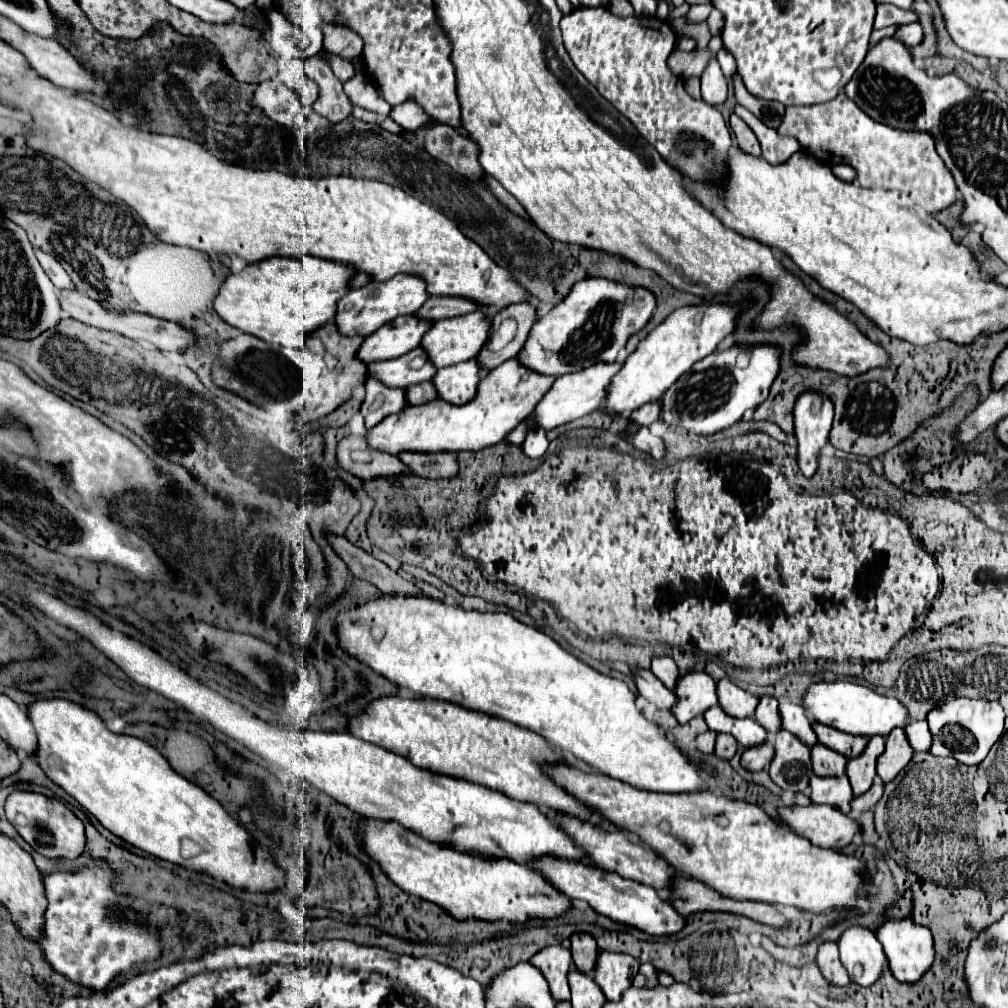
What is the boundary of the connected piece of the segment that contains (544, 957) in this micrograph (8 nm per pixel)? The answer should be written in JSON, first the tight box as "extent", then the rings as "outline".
{"extent":[531,944,571,1000],"outline":[[[551,944],[541,948],[531,962],[539,966],[543,976],[549,982],[551,996],[555,1000],[569,1000],[569,986],[567,986],[567,972],[571,968],[571,952],[561,944]]]}

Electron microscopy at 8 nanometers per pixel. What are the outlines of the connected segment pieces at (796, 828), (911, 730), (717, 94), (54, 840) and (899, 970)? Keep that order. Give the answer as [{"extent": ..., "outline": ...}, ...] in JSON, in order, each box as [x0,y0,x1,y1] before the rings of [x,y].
[{"extent":[777,804,859,850],"outline":[[[825,804],[781,806],[777,812],[793,832],[821,848],[839,850],[847,846],[859,832],[859,826],[853,818],[847,818],[839,810]]]},{"extent":[903,720,931,752],"outline":[[[925,720],[923,722],[909,722],[907,726],[903,726],[903,730],[905,730],[907,740],[915,752],[925,752],[931,748],[931,734],[929,734]]]},{"extent":[701,58,729,106],"outline":[[[711,58],[709,64],[705,66],[703,74],[701,74],[701,96],[703,102],[717,106],[723,104],[727,98],[727,88],[729,88],[729,80],[725,78],[725,74],[721,72],[717,58]]]},{"extent":[5,790,85,860],"outline":[[[15,790],[7,798],[5,814],[9,822],[15,826],[15,830],[25,838],[25,842],[43,856],[73,860],[83,852],[83,846],[85,846],[83,822],[65,804],[61,804],[55,798],[49,798],[37,792]]]},{"extent":[875,916,933,982],"outline":[[[911,916],[907,918],[887,918],[875,930],[879,942],[883,944],[885,956],[889,960],[889,968],[901,982],[917,982],[933,962],[933,938],[927,926],[917,924]]]}]

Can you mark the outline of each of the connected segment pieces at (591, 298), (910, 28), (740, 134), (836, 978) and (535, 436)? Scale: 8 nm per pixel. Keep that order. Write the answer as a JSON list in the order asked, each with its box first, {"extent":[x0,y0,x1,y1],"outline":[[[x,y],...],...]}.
[{"extent":[519,278,655,376],"outline":[[[585,278],[573,284],[567,298],[533,324],[519,360],[531,370],[551,376],[581,370],[597,360],[615,360],[627,338],[649,322],[655,308],[655,296],[643,286],[629,286],[609,278]]]},{"extent":[895,22,923,46],"outline":[[[911,22],[911,24],[901,24],[897,26],[895,38],[901,40],[905,46],[915,46],[923,40],[923,30],[919,26],[919,22]]]},{"extent":[729,114,761,156],"outline":[[[731,114],[729,124],[731,124],[731,130],[733,130],[735,138],[737,138],[739,148],[745,150],[745,152],[749,152],[749,154],[759,156],[759,154],[761,154],[761,146],[759,146],[759,142],[757,142],[755,134],[751,132],[751,128],[749,128],[739,116],[735,116],[735,114]]]},{"extent":[817,940,849,984],"outline":[[[823,940],[819,942],[819,950],[817,950],[817,962],[821,972],[835,984],[847,984],[849,976],[845,966],[839,960],[839,952],[837,952],[837,944],[833,940]]]},{"extent":[523,428,549,458],"outline":[[[529,428],[527,430],[527,436],[523,440],[523,452],[529,458],[541,458],[545,454],[547,446],[549,446],[549,440],[547,440],[543,428]]]}]

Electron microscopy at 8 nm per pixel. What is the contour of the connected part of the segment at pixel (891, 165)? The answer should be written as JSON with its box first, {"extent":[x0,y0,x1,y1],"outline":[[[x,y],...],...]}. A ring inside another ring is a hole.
{"extent":[779,92,957,214],"outline":[[[841,92],[831,102],[813,104],[813,106],[789,106],[785,110],[785,118],[779,126],[779,134],[797,138],[799,144],[803,146],[803,150],[807,150],[807,152],[815,152],[817,148],[825,146],[833,156],[845,158],[845,162],[857,170],[857,184],[859,186],[883,188],[883,190],[905,190],[909,194],[909,198],[915,204],[919,204],[923,210],[927,210],[929,214],[939,212],[939,210],[943,210],[955,202],[957,186],[953,182],[949,168],[945,166],[945,162],[941,160],[941,156],[935,150],[935,140],[931,138],[931,134],[927,134],[927,132],[903,132],[903,130],[883,126],[883,124],[871,120],[863,110],[859,110],[859,106],[853,100],[849,100],[845,96],[845,92]]]}

